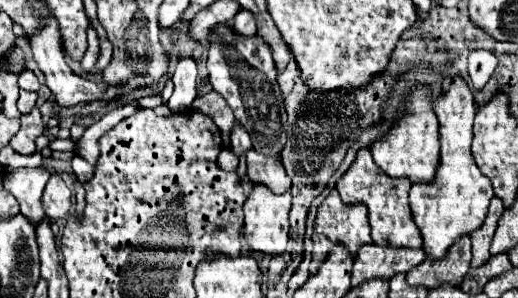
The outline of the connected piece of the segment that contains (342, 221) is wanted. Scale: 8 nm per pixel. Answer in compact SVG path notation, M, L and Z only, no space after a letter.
M332 190L324 204L318 208L314 234L318 240L342 244L350 252L350 256L356 258L360 246L372 244L368 210L362 204L342 206L340 194Z

